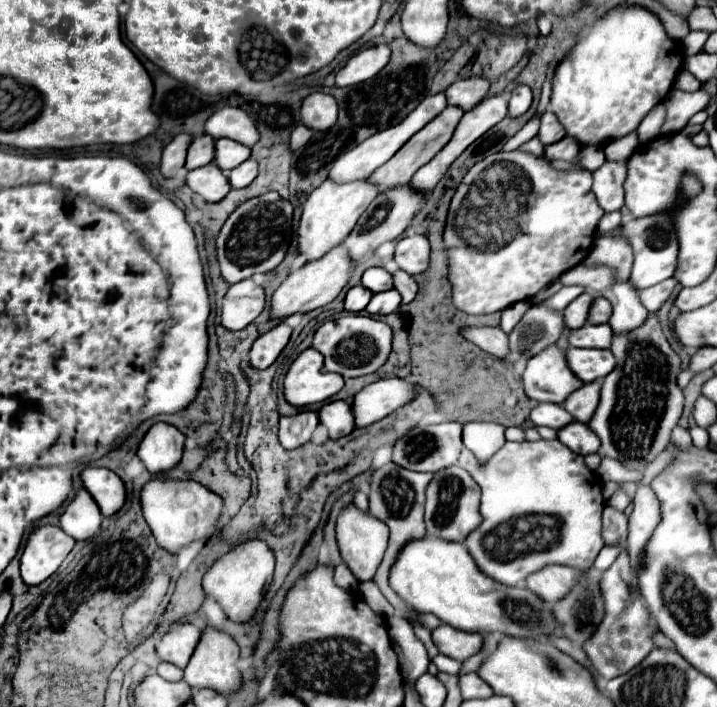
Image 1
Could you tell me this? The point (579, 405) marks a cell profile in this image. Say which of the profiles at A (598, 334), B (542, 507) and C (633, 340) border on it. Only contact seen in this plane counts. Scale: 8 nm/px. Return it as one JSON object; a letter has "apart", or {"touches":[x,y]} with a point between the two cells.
{"A":"apart","B":"apart","C":{"touches":[598,402]}}

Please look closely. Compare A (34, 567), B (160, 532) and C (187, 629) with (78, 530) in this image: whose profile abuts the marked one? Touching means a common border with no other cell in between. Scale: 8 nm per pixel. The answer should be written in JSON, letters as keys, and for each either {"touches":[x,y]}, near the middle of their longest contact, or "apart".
{"A":{"touches":[67,533]},"B":"apart","C":"apart"}

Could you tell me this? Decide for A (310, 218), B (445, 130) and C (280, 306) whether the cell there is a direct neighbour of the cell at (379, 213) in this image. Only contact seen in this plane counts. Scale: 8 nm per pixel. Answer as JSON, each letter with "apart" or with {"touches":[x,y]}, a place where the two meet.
{"A":{"touches":[359,218]},"B":{"touches":[393,188]},"C":{"touches":[346,252]}}

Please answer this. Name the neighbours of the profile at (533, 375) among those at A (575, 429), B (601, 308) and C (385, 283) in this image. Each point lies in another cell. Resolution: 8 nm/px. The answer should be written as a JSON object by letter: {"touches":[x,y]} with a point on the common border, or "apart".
{"A":"apart","B":"apart","C":"apart"}

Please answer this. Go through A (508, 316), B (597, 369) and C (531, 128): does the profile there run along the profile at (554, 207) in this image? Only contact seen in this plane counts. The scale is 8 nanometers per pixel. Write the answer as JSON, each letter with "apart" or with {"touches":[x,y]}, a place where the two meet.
{"A":{"touches":[514,304]},"B":"apart","C":{"touches":[510,150]}}

